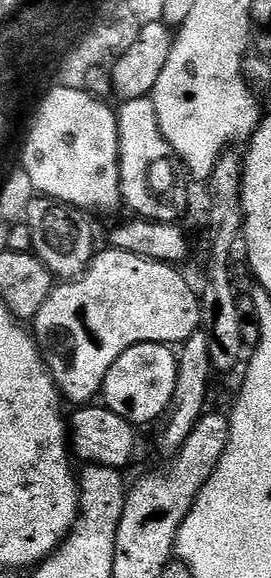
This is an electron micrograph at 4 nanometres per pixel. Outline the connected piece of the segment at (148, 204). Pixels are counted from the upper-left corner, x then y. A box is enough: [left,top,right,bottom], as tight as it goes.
[117,96,189,224]

